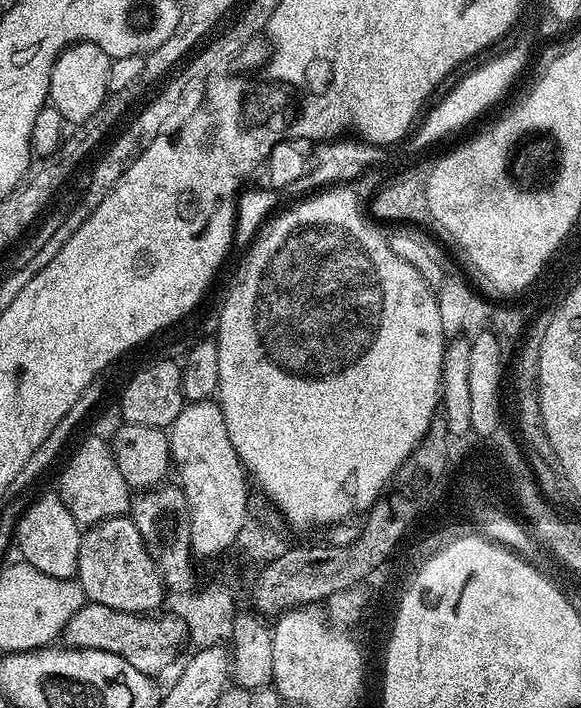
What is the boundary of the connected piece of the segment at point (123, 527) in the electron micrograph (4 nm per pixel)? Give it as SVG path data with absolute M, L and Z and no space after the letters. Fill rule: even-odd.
M128 514L91 525L81 535L76 576L85 597L91 603L110 606L110 610L152 614L166 597L164 577L148 553L138 526Z

